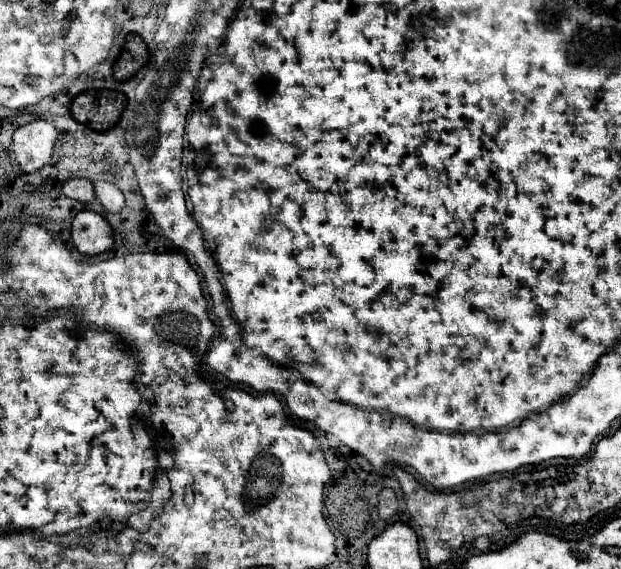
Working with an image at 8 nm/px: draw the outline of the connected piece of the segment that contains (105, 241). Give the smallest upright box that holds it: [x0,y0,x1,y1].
[72,211,114,255]

